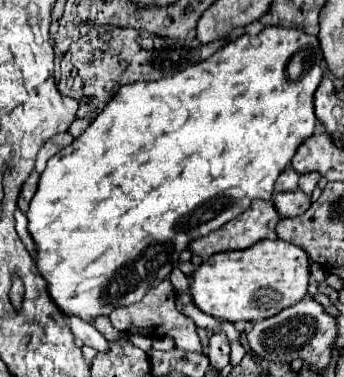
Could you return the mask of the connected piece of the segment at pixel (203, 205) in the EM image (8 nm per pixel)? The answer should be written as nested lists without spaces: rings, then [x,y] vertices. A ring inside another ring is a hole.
[[[268,26],[268,28],[264,28],[258,36],[240,36],[240,38],[236,38],[236,40],[228,42],[226,46],[222,46],[222,48],[220,48],[216,54],[212,54],[210,58],[206,58],[206,60],[202,60],[202,62],[198,62],[198,64],[194,64],[194,66],[190,66],[190,68],[186,68],[186,70],[182,70],[182,72],[178,72],[178,74],[174,74],[174,76],[162,78],[162,80],[158,80],[158,82],[134,82],[134,84],[122,86],[122,88],[116,92],[116,96],[106,104],[106,108],[96,116],[96,120],[82,132],[82,136],[76,138],[70,146],[62,148],[56,156],[52,156],[52,158],[48,160],[48,166],[46,166],[46,170],[42,172],[40,182],[38,182],[38,192],[34,194],[34,200],[30,200],[28,232],[30,232],[30,236],[34,238],[34,242],[36,242],[36,246],[38,246],[38,270],[40,270],[40,274],[46,278],[46,282],[48,282],[48,292],[50,292],[52,300],[58,304],[58,308],[60,308],[66,316],[76,314],[76,316],[80,316],[82,320],[90,322],[94,316],[102,316],[102,314],[108,316],[108,314],[114,310],[114,306],[128,306],[128,304],[134,304],[134,302],[142,300],[144,294],[146,294],[150,288],[158,286],[158,284],[170,274],[170,270],[172,270],[174,264],[178,262],[180,252],[186,248],[186,240],[202,238],[202,236],[210,234],[212,230],[218,230],[218,228],[224,226],[228,220],[240,216],[246,208],[250,208],[250,204],[252,204],[256,198],[260,198],[260,200],[272,200],[276,178],[280,176],[282,170],[286,170],[286,166],[290,166],[290,160],[292,160],[292,156],[296,154],[296,150],[300,148],[300,144],[302,144],[308,136],[314,134],[314,128],[316,128],[316,122],[318,122],[318,120],[316,120],[316,114],[314,114],[314,102],[312,102],[312,100],[314,100],[314,92],[316,92],[316,88],[318,88],[320,80],[322,80],[322,74],[324,74],[324,56],[322,56],[322,50],[320,50],[320,44],[318,44],[318,38],[316,38],[316,36],[306,36],[306,32],[300,30],[300,28]]]

